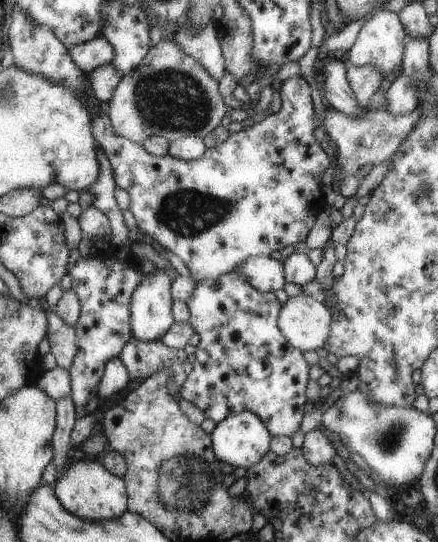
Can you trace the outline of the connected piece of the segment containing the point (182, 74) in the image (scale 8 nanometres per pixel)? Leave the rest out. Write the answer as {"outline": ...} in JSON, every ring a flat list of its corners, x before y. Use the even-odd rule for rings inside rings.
{"outline":[[160,40,149,46,139,65,119,80,108,103,108,118,117,135,125,136,135,143,141,143,149,136,159,136,168,142,188,135,202,138,221,123,227,111,217,91,217,84,218,80,202,64,189,57,189,53,185,55,173,40]]}

